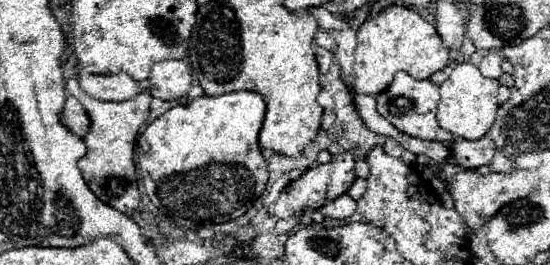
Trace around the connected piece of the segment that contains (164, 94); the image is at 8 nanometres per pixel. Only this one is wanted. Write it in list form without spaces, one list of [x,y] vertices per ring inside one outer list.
[[[162,60],[152,66],[148,92],[163,101],[178,100],[190,90],[192,76],[184,60]]]

